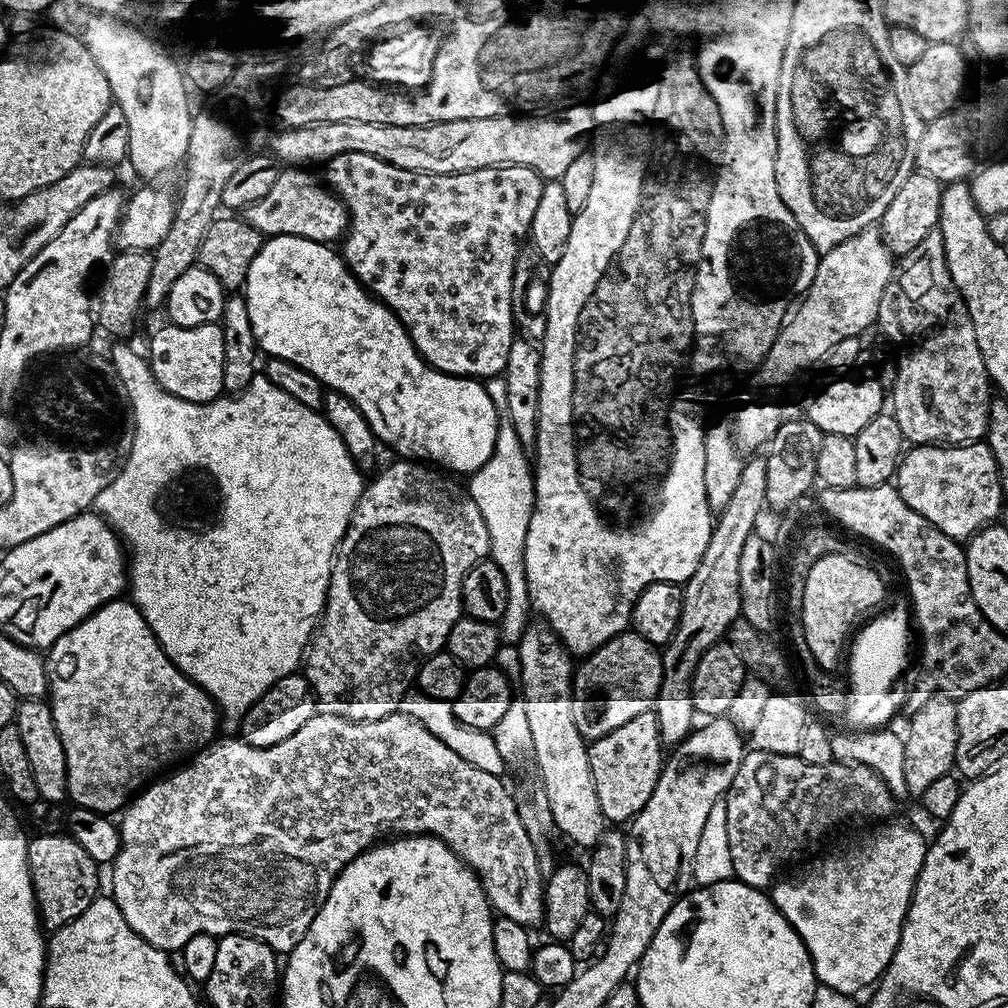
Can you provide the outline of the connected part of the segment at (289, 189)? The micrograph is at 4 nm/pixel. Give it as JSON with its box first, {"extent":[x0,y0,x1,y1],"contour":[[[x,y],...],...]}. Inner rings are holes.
{"extent":[242,166,348,245],"contour":[[[304,166],[285,167],[278,174],[278,179],[274,181],[274,187],[263,198],[258,198],[258,202],[254,202],[249,208],[243,209],[242,219],[259,230],[261,237],[264,238],[270,236],[297,236],[326,245],[339,241],[344,233],[348,231],[348,211],[344,209],[340,197],[332,191],[331,187],[317,173],[316,177],[312,172],[315,171]]]}

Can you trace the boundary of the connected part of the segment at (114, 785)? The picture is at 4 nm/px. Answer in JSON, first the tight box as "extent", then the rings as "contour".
{"extent":[54,602,210,814],"contour":[[[121,602],[105,608],[94,619],[75,628],[54,648],[55,667],[64,668],[68,679],[64,684],[64,705],[58,708],[58,715],[72,763],[72,795],[77,801],[88,804],[84,806],[89,809],[105,814],[118,807],[128,792],[135,793],[141,785],[151,781],[159,764],[167,765],[171,756],[187,757],[210,736],[208,705],[200,693],[180,677],[143,611],[130,605]]]}

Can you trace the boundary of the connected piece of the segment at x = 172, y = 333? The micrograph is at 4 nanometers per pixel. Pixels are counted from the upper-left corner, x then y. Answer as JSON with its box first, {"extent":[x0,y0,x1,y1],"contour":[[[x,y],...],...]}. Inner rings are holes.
{"extent":[146,322,224,404],"contour":[[[171,322],[165,323],[165,325],[165,328],[160,328],[153,334],[152,341],[148,344],[148,352],[146,351],[146,359],[151,364],[154,378],[162,386],[162,390],[195,404],[208,404],[212,400],[219,400],[224,392],[222,382],[224,351],[222,350],[222,330],[219,323],[203,324],[193,328],[183,328]]]}

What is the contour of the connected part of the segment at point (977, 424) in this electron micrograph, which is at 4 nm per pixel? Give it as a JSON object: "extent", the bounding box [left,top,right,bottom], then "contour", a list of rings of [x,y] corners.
{"extent":[876,230,994,446],"contour":[[[934,230],[930,234],[926,234],[926,238],[922,238],[922,242],[918,242],[916,251],[907,257],[904,269],[897,271],[892,279],[888,281],[886,290],[880,299],[878,306],[878,314],[876,315],[876,324],[881,328],[894,343],[900,344],[901,352],[898,355],[898,363],[896,365],[896,381],[890,389],[890,411],[892,417],[898,422],[898,430],[902,430],[905,441],[909,445],[919,446],[921,444],[942,444],[951,446],[953,444],[974,444],[985,439],[988,431],[988,409],[994,399],[993,393],[988,393],[990,389],[990,381],[988,371],[986,370],[986,362],[982,358],[982,350],[978,350],[978,338],[974,334],[974,322],[968,313],[966,302],[962,298],[962,294],[958,290],[958,286],[954,286],[954,278],[950,278],[950,270],[946,266],[946,258],[944,257],[944,239],[939,230]]]}

